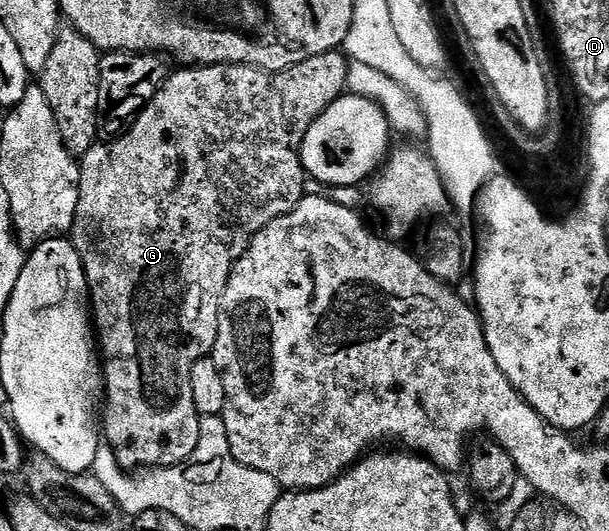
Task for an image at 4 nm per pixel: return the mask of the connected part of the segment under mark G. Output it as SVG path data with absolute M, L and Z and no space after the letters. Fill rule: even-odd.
M337 50L311 56L291 68L276 72L256 70L254 66L177 68L174 74L172 71L166 77L163 85L157 87L155 96L141 109L140 114L132 119L128 129L113 140L118 142L113 142L110 146L95 144L87 153L80 155L79 204L73 217L71 241L83 264L83 272L89 285L87 302L91 307L91 322L95 327L99 354L103 359L103 438L122 470L133 472L138 468L177 466L181 462L187 462L191 452L195 452L195 444L199 444L202 415L198 414L195 399L191 397L191 368L195 368L199 359L208 358L213 353L221 297L233 271L233 265L244 256L250 240L264 226L271 224L271 220L291 212L300 204L302 198L306 197L307 175L305 166L301 163L301 142L310 124L336 98L346 93L345 80L348 71L347 58Z

